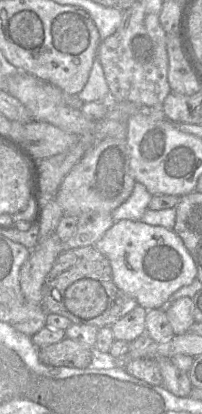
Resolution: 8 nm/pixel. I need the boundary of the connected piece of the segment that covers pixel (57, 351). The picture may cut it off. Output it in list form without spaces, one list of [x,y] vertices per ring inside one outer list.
[[[65,337],[57,343],[39,347],[38,356],[48,366],[84,369],[93,361],[93,349]]]

